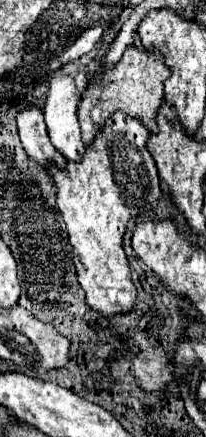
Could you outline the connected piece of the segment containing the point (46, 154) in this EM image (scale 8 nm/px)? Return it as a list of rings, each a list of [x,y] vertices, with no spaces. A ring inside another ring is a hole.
[[[30,105],[18,113],[18,131],[26,153],[44,169],[50,169],[50,165],[66,167],[66,159],[56,151],[56,147],[52,147],[48,139],[44,115],[38,105]]]

